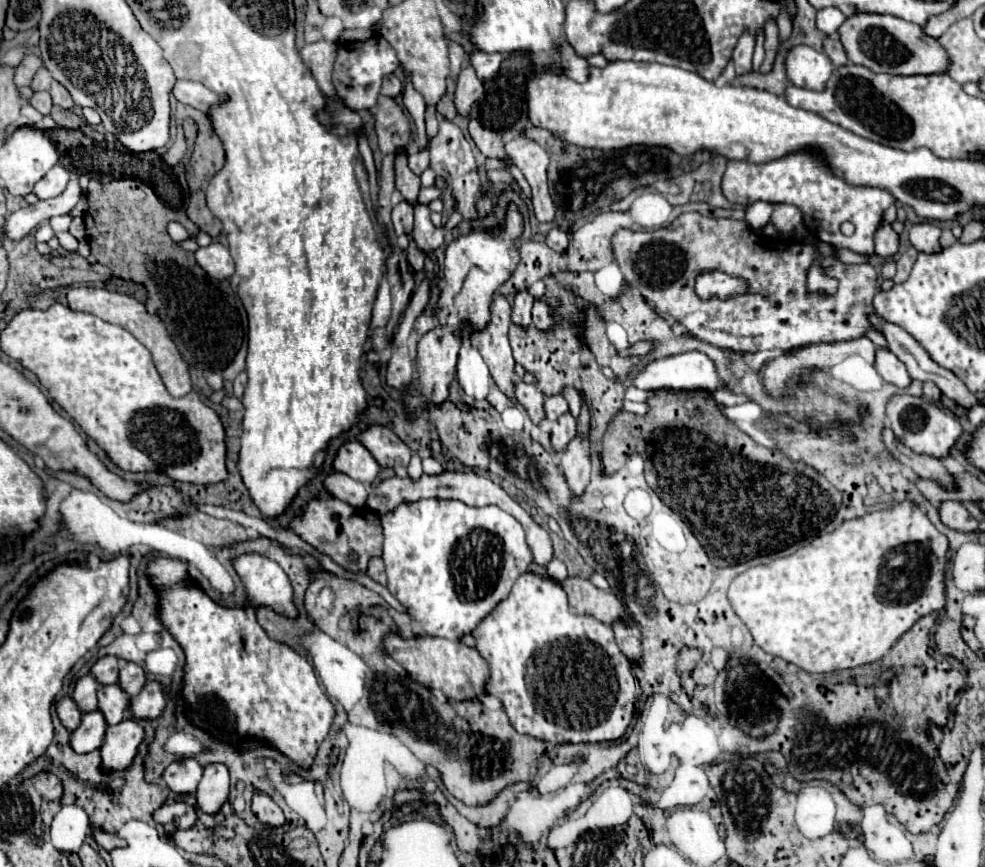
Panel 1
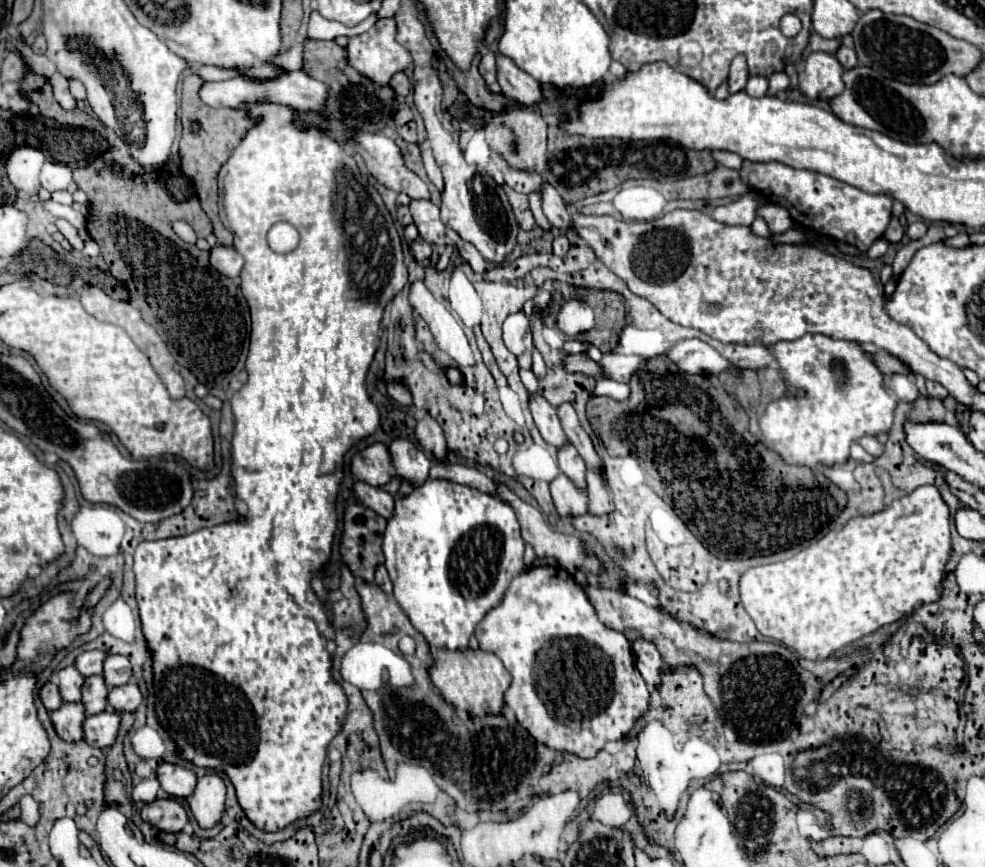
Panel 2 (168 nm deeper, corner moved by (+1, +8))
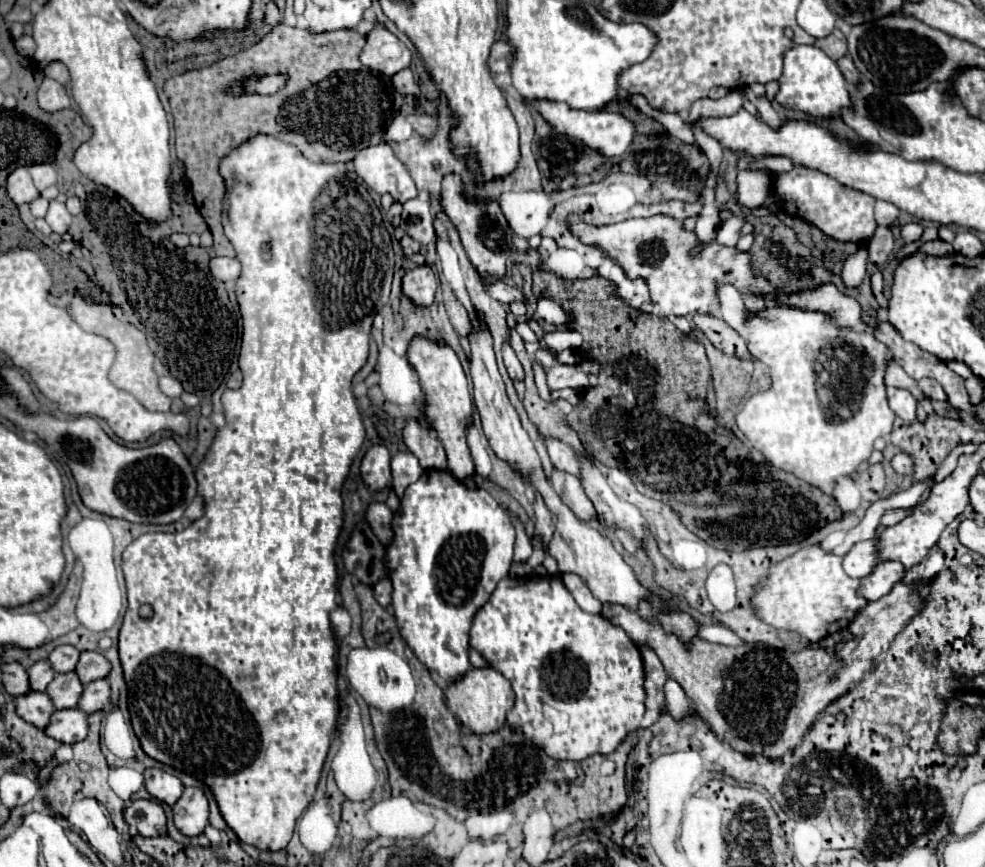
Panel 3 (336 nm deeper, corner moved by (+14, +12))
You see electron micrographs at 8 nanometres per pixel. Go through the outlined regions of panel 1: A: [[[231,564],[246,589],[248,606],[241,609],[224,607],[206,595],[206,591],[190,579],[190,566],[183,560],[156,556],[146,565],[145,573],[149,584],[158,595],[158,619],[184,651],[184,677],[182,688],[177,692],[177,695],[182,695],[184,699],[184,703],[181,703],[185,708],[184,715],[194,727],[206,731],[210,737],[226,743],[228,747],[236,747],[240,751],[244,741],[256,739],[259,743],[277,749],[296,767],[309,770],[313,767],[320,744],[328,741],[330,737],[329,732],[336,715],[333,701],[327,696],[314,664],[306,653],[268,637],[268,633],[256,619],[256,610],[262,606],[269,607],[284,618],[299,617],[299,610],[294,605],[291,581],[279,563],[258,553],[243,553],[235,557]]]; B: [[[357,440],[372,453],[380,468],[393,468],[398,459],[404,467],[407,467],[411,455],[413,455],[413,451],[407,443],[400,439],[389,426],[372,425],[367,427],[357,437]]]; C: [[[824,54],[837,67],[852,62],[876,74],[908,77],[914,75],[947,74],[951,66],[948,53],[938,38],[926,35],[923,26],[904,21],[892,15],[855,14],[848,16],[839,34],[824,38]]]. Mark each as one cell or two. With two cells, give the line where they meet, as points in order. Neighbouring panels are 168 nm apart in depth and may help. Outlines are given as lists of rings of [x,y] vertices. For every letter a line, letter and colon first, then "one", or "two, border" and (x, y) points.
A: one
B: one
C: two, border (839, 34), (839, 41), (849, 61)

